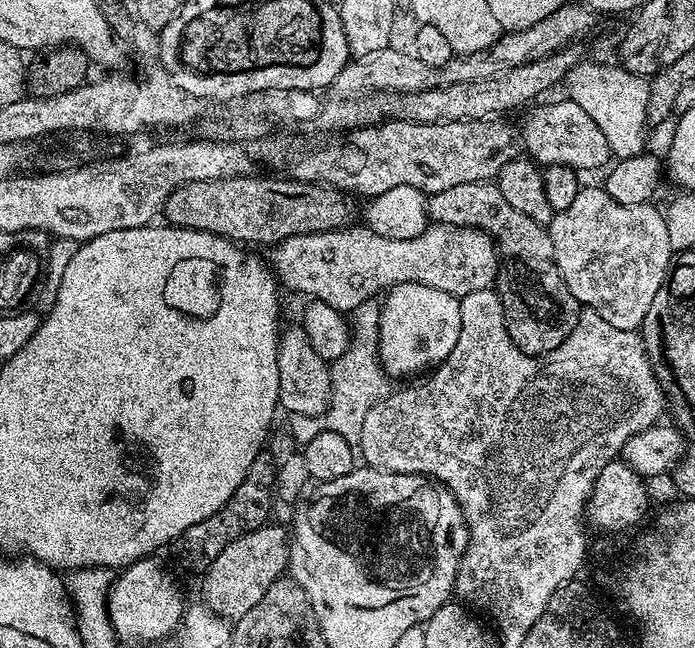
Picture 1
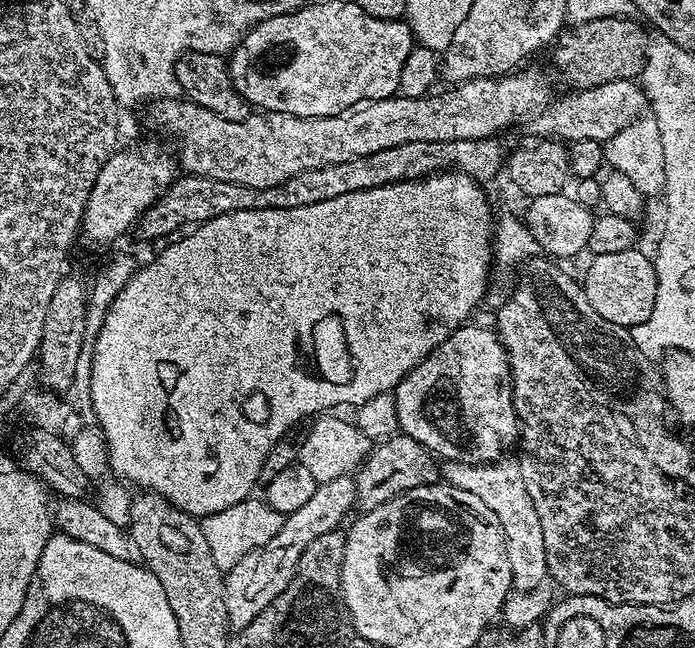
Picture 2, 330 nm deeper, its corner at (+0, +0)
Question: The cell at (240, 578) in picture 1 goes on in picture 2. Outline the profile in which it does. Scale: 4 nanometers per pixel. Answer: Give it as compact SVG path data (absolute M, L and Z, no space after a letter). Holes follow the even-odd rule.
M397 434L388 437L387 440L377 443L364 457L363 464L355 469L356 482L355 507L360 512L369 512L382 502L402 494L406 490L414 490L419 484L435 484L438 480L438 464L428 449L423 448L414 438Z

